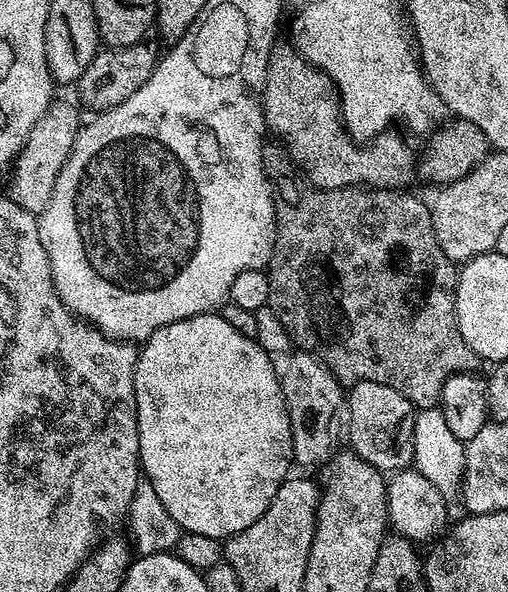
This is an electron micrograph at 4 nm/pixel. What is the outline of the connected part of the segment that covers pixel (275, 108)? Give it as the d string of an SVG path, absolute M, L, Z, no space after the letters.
M275 45L270 52L270 63L266 69L266 86L262 90L262 113L266 116L269 133L285 146L287 155L291 159L294 157L298 161L297 169L301 171L306 181L320 190L365 186L375 190L401 191L409 187L406 185L414 174L414 154L410 151L409 144L400 135L394 134L395 132L378 134L365 148L355 142L343 127L342 108L334 81L324 71L316 69L311 62L307 62L293 45L285 45Z

